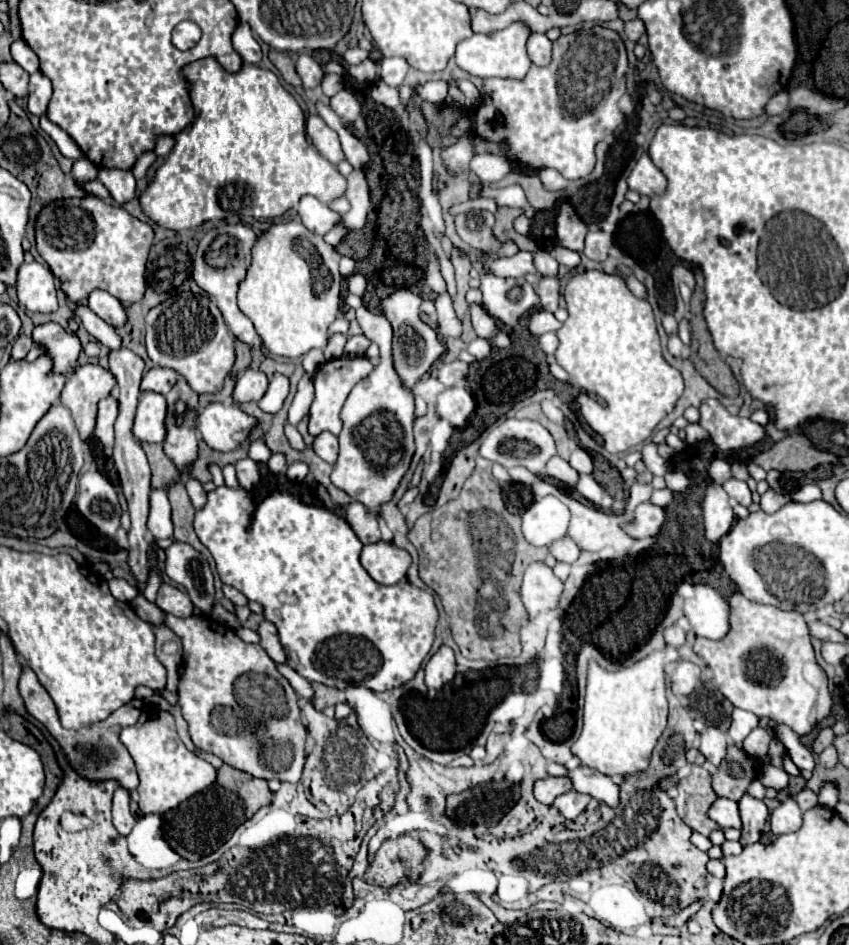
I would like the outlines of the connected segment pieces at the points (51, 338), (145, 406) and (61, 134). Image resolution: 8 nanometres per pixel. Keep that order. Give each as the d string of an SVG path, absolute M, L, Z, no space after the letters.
M55 322L39 324L31 334L33 342L43 348L43 356L53 362L53 374L67 376L77 366L77 358L83 350L77 334L67 332L63 326Z
M141 392L139 406L133 422L133 436L139 442L163 442L165 440L165 398L157 392Z
M41 116L41 128L51 136L51 140L57 144L57 148L59 148L59 152L63 156L74 160L78 160L84 156L73 138L65 130L61 130L57 124L49 122L47 116Z

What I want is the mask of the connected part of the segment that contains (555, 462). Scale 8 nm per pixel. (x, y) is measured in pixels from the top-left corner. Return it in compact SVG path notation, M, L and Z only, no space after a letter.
M553 456L549 462L547 462L547 474L567 486L575 486L577 480L579 480L579 472L575 468L569 466L567 460L563 460L561 456Z

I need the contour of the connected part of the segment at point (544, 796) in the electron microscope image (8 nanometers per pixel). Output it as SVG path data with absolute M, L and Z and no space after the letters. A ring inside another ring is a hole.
M547 776L543 780L537 780L535 786L533 786L533 794L539 802L543 804L553 804L553 800L563 794L563 792L569 792L573 788L573 784L569 782L569 778L553 778L553 776Z

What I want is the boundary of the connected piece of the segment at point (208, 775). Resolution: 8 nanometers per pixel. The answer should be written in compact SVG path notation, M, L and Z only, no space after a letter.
M147 712L145 718L139 718L139 724L123 728L121 742L133 756L139 772L139 808L149 814L163 814L171 808L177 808L181 802L203 790L203 782L215 780L215 770L201 758L195 758L175 730L175 720L169 712Z

